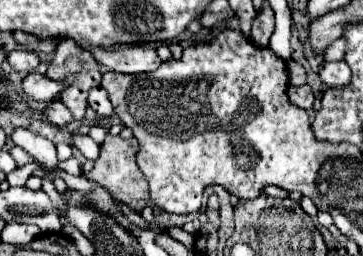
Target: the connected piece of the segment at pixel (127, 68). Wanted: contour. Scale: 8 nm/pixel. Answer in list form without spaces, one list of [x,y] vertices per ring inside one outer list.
[[[122,45],[110,50],[93,48],[91,54],[97,62],[105,64],[113,72],[121,74],[141,74],[141,72],[153,72],[161,66],[161,60],[153,48],[147,46]]]

